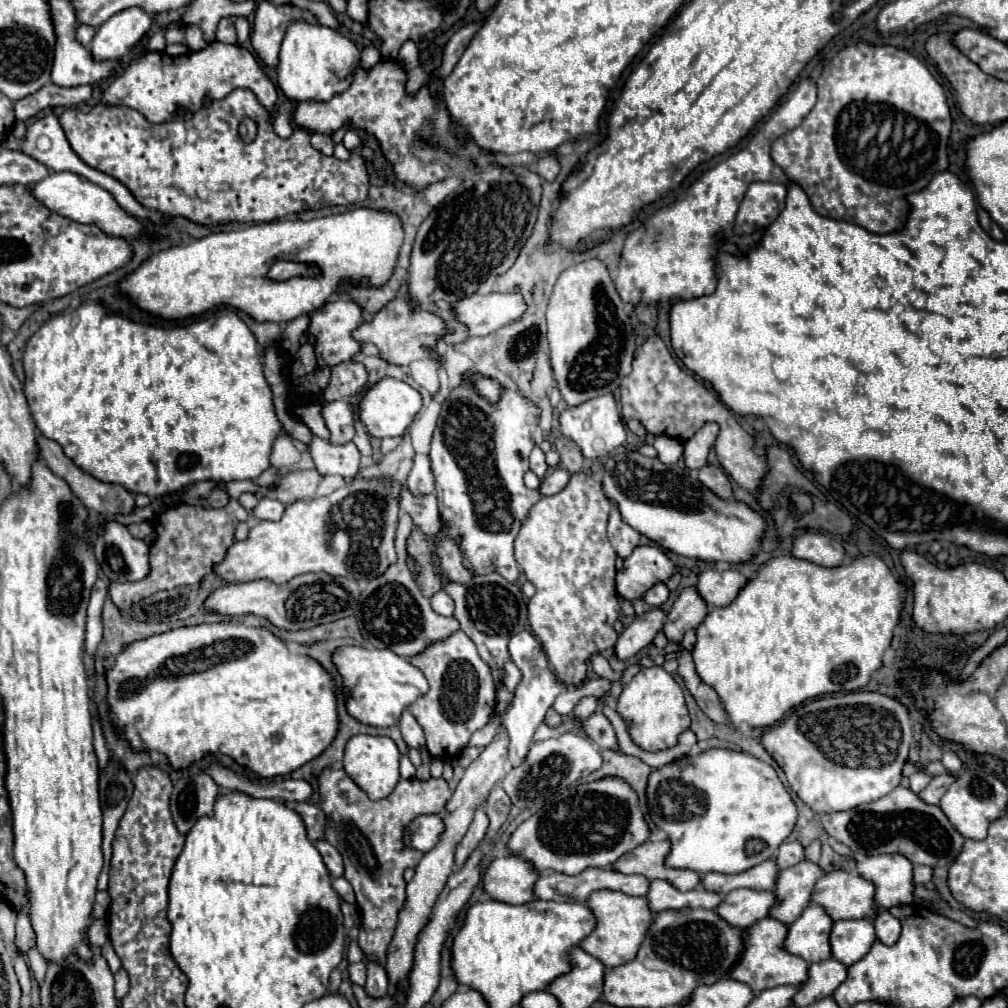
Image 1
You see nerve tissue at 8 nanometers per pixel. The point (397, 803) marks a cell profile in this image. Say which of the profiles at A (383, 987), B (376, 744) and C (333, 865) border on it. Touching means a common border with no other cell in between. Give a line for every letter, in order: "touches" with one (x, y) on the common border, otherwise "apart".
A: touches (375, 962)
B: touches (363, 790)
C: touches (339, 853)

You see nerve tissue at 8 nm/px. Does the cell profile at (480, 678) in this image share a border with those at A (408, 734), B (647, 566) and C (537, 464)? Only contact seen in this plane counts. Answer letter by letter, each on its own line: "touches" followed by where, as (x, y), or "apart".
A: touches (419, 725)
B: apart
C: apart

